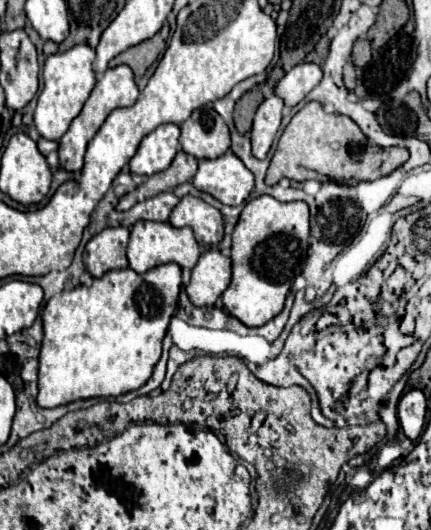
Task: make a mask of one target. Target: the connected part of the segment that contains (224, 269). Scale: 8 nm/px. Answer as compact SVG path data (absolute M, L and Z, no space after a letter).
M208 250L192 270L186 294L194 306L214 306L232 280L230 258L220 250Z

